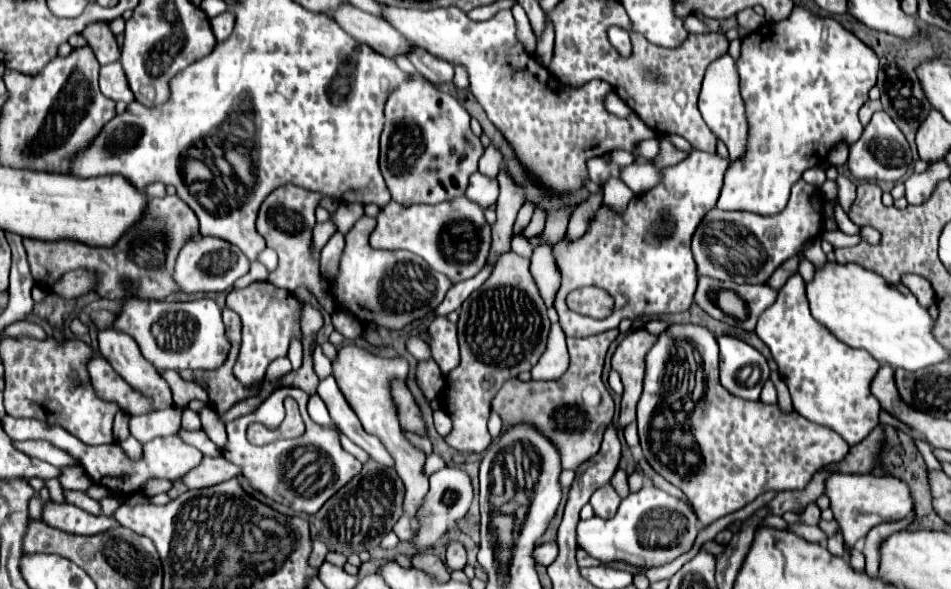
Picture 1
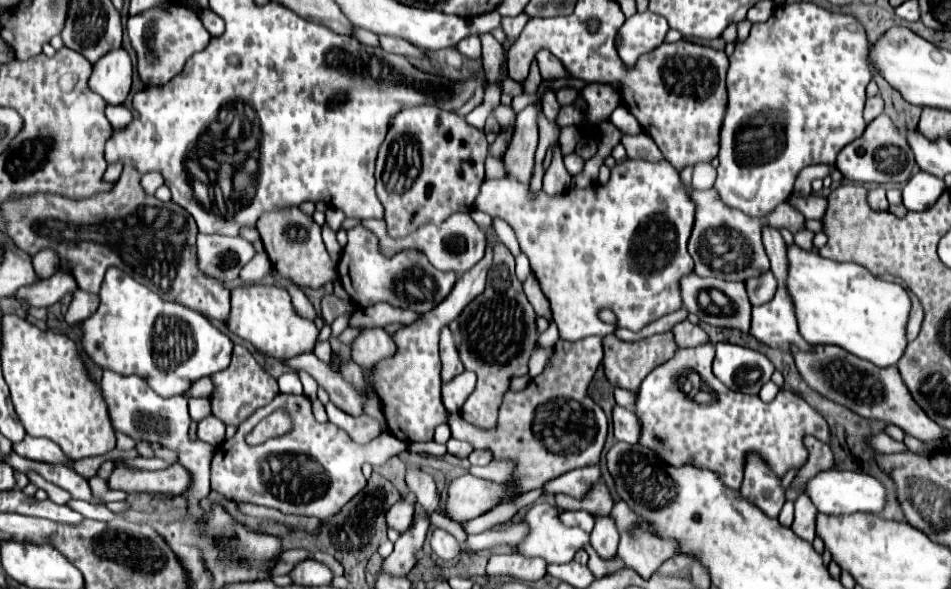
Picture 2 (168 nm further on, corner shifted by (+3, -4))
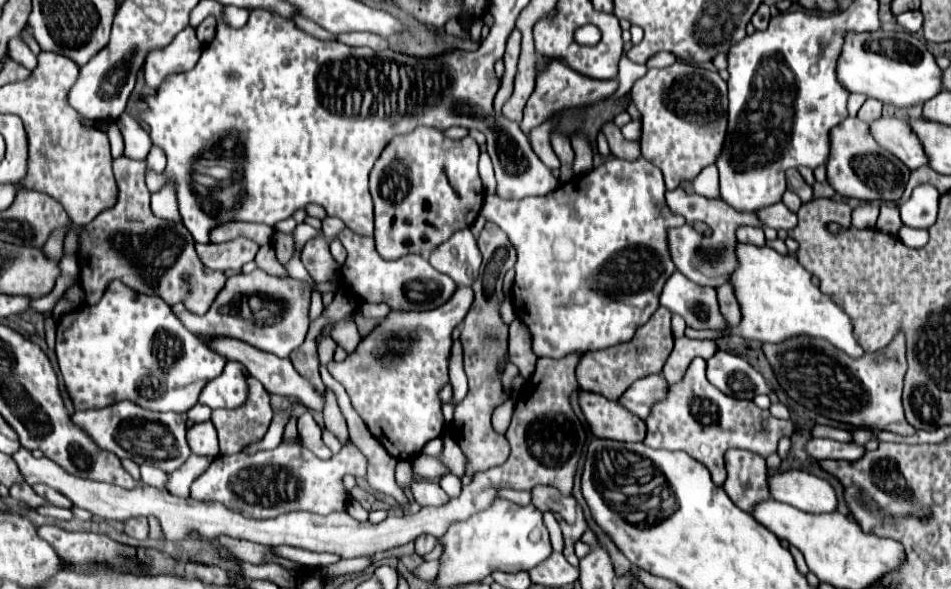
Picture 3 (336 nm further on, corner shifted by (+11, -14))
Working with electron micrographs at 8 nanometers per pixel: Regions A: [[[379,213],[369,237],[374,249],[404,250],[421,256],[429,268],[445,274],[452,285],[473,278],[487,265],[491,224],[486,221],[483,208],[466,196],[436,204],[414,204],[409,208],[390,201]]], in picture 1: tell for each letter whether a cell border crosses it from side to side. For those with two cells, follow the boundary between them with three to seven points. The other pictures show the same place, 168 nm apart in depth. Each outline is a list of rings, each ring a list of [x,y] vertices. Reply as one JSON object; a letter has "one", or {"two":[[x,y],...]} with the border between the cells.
{"A":"one"}

